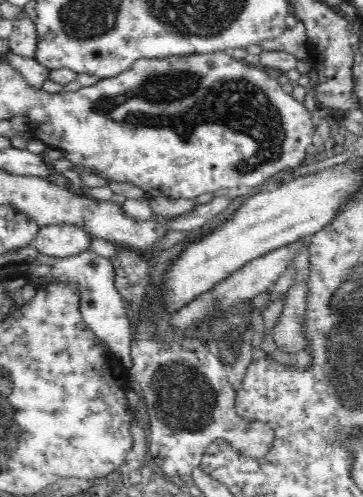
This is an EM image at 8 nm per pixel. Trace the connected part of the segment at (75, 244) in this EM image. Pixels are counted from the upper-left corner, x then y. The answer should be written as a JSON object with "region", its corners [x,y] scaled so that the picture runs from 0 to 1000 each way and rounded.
{"region":[[[201,451],[113,455],[88,487],[99,503],[127,515],[182,519],[248,501],[251,475]]]}

